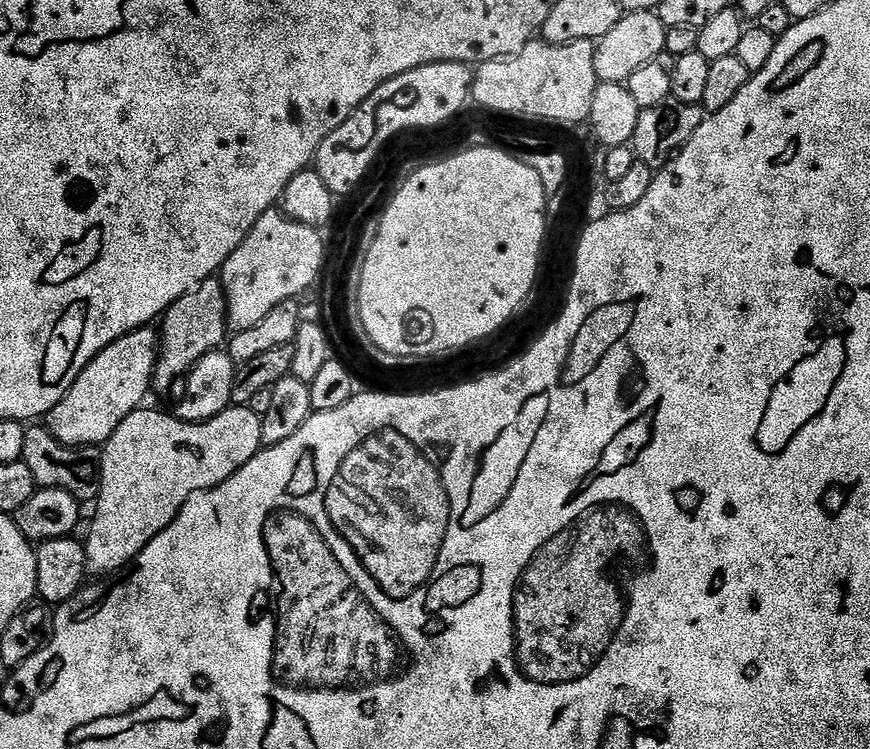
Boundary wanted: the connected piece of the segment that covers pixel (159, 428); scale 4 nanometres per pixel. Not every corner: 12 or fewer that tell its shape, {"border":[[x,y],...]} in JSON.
{"border":[[141,406],[100,454],[84,552],[115,574],[262,447],[260,416]]}

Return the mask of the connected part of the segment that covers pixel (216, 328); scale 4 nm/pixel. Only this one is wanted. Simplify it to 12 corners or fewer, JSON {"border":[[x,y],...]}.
{"border":[[216,278],[162,317],[153,393],[170,391],[230,329]]}

